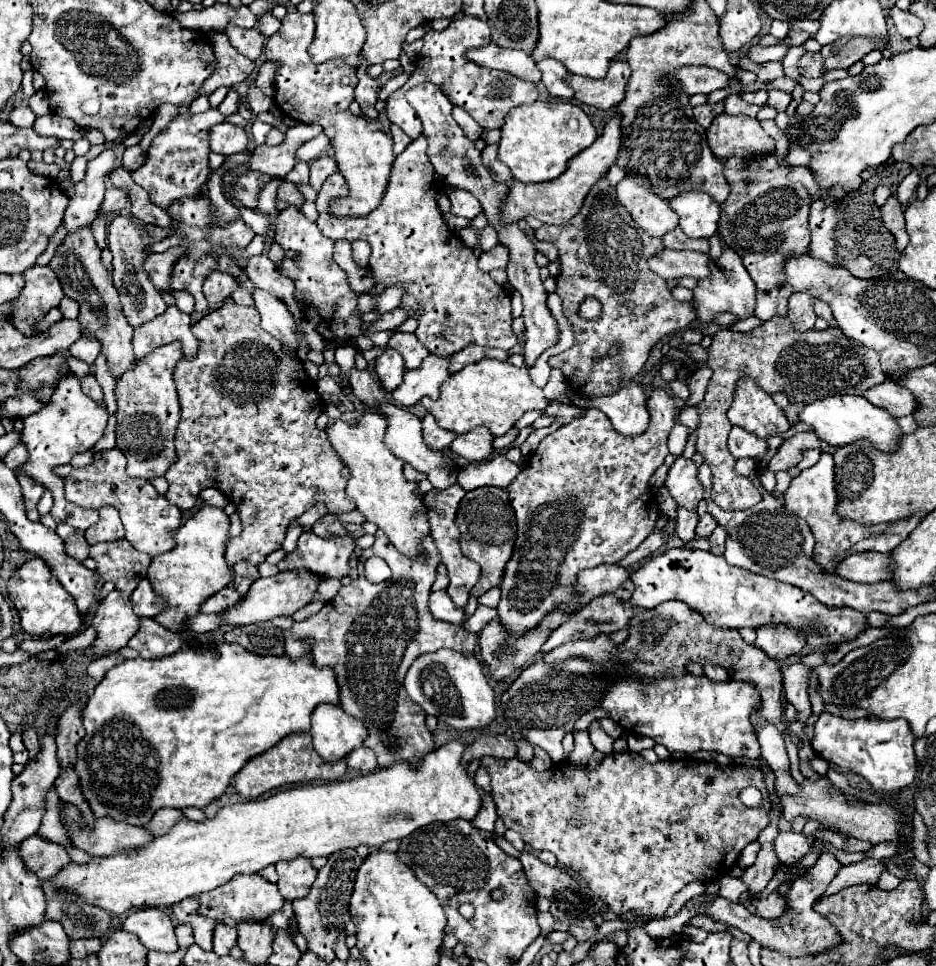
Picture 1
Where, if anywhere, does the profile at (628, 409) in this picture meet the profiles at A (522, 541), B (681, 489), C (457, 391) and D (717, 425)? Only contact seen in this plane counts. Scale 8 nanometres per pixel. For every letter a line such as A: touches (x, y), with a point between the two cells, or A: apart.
A: touches (612, 423)
B: apart
C: apart
D: apart

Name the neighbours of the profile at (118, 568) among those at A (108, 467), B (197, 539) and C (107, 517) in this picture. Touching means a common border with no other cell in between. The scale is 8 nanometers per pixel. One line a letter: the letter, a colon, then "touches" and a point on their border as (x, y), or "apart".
A: touches (136, 548)
B: touches (148, 567)
C: touches (107, 541)

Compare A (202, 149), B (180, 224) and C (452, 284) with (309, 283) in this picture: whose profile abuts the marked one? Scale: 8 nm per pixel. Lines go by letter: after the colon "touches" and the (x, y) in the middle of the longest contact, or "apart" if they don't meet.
A: apart
B: apart
C: touches (322, 233)

